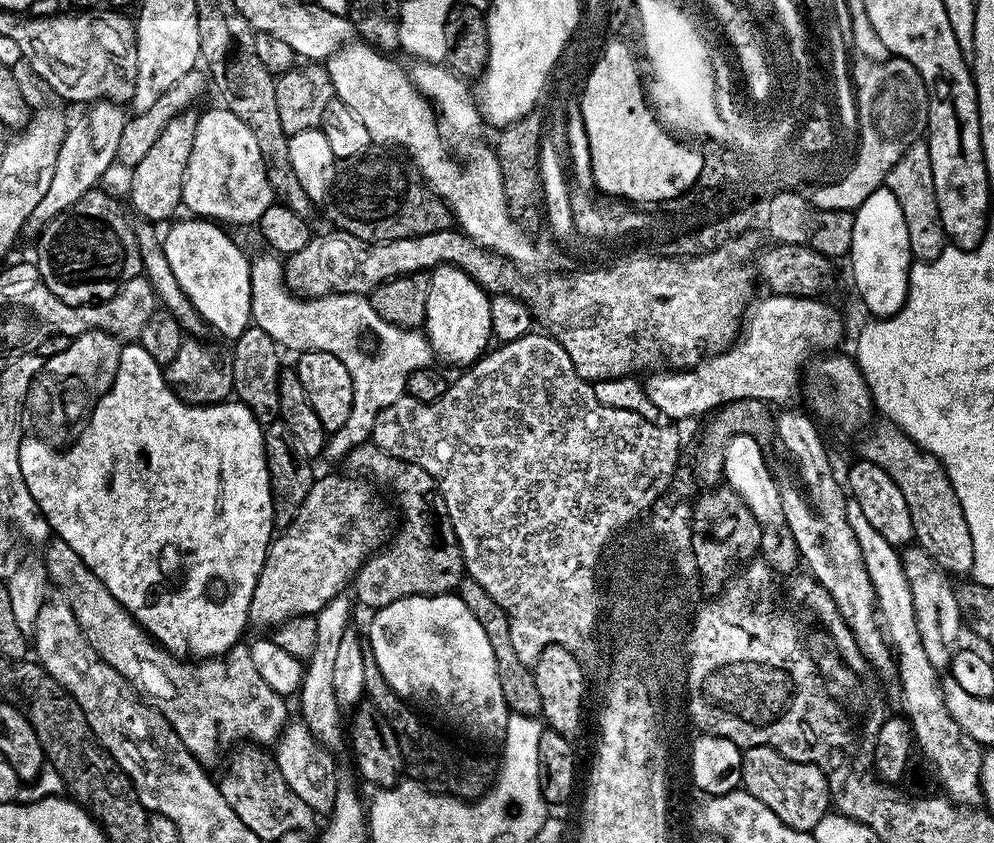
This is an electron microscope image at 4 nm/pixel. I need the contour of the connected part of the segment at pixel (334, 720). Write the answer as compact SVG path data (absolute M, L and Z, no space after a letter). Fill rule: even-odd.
M341 594L330 598L330 602L326 602L326 606L322 606L322 610L315 613L316 645L306 661L298 693L302 722L312 731L312 737L329 750L336 750L346 740L346 726L340 722L342 711L334 698L333 667L342 636L351 623L352 604L354 605L354 600L351 595Z

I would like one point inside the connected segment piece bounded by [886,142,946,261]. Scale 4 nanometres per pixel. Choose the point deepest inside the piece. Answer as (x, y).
(911, 180)

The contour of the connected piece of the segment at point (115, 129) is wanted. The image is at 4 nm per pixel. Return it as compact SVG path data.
M97 102L87 109L88 112L81 120L76 120L67 125L64 141L60 147L60 153L54 166L54 178L50 178L50 187L46 190L46 195L42 197L42 202L34 206L34 214L30 214L27 222L29 229L43 229L45 224L62 210L74 206L82 194L93 191L96 184L108 172L111 164L117 163L118 138L122 138L122 130L126 119L125 109L119 104L111 102Z

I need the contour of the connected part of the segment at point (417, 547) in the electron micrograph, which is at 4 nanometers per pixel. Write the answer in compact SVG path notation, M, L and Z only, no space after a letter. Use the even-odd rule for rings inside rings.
M371 442L359 444L354 451L348 453L347 464L349 473L371 478L373 481L385 480L400 495L400 516L404 519L404 525L395 529L394 535L384 547L379 552L372 553L356 571L355 599L359 603L361 600L368 610L375 610L411 596L455 593L466 576L464 559L436 479L422 470L422 466L401 460L391 452L383 452Z

